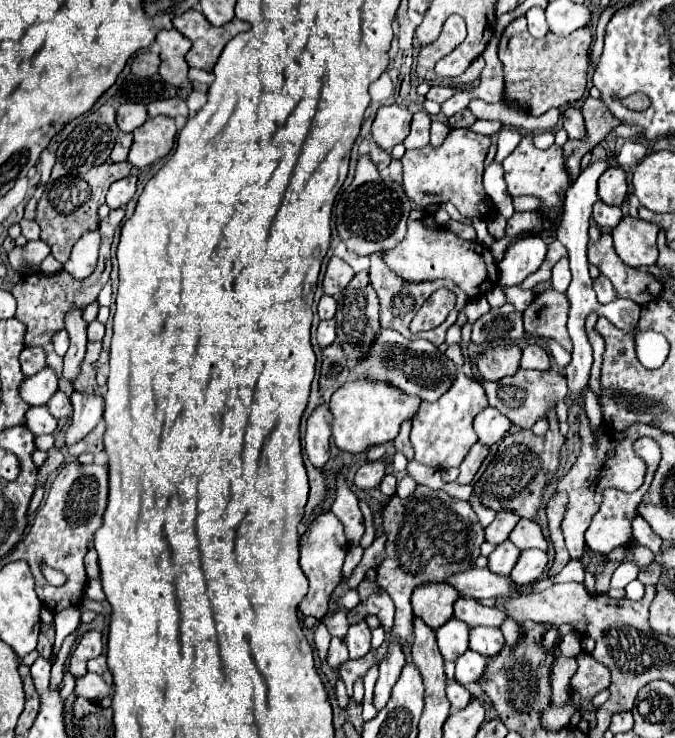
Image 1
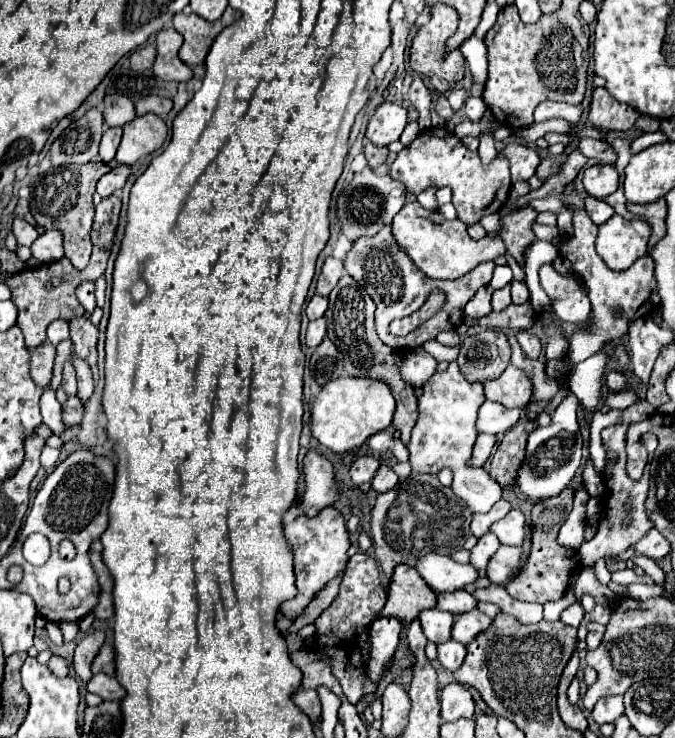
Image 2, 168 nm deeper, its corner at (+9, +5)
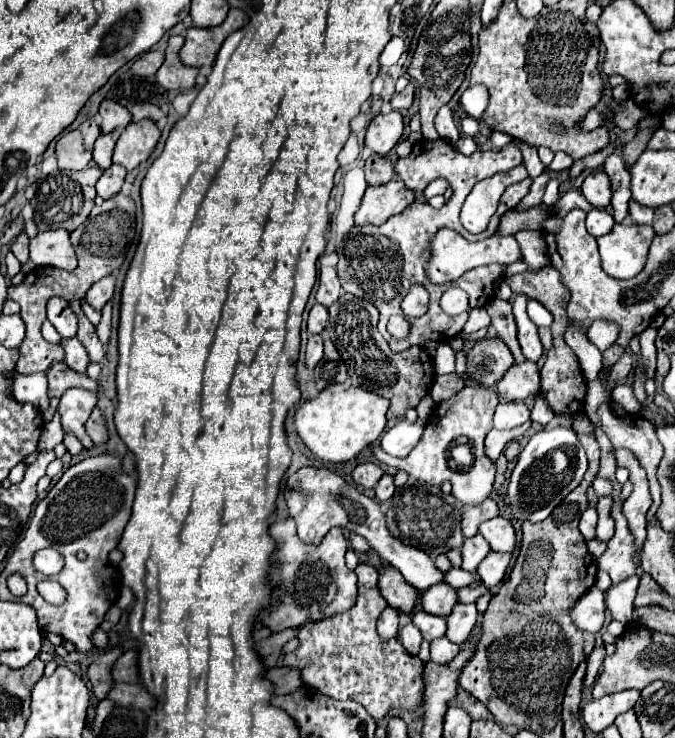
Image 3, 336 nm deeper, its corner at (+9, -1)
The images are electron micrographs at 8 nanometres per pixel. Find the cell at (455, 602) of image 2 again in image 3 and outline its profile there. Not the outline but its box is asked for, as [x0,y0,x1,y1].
[420,584,458,618]

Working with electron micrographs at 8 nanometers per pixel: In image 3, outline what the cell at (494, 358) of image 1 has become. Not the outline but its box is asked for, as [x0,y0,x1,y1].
[466,338,514,386]

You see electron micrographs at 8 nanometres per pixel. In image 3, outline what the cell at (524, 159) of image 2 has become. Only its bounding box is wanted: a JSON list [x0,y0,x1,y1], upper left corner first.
[460,164,528,234]

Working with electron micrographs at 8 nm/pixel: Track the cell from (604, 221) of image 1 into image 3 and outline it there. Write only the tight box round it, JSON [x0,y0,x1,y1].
[586,208,616,238]

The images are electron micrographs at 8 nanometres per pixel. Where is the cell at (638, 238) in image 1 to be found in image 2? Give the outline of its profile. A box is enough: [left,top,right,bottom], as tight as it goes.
[596,214,650,270]

